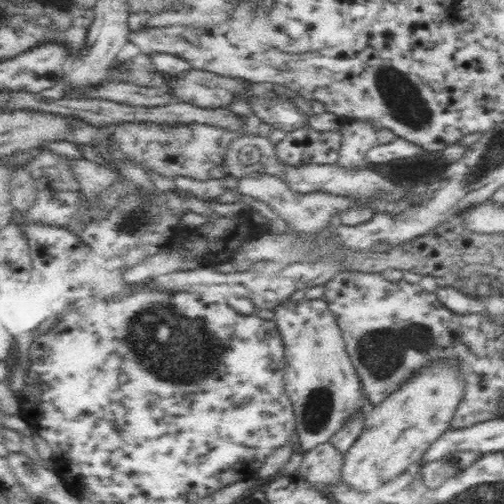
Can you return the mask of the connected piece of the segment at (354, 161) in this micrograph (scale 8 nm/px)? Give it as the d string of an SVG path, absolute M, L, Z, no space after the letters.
M350 122L338 127L342 134L342 146L336 165L348 169L371 167L370 158L377 144L377 129L369 122Z

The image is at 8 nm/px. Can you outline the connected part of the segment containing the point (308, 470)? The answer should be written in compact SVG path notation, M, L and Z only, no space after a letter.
M324 442L299 454L295 464L310 482L323 486L340 482L343 455L332 443Z

